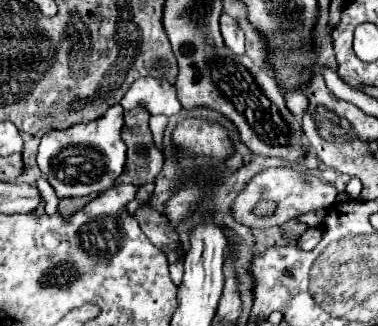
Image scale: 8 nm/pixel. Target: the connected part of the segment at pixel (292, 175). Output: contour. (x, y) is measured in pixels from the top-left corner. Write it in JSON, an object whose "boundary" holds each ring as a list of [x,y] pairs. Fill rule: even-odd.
{"boundary":[[[290,167],[264,169],[256,177],[252,177],[252,181],[246,185],[246,189],[238,195],[238,199],[234,203],[234,217],[236,217],[236,221],[240,221],[240,223],[244,223],[252,229],[282,225],[284,221],[288,221],[288,217],[292,219],[292,217],[308,213],[312,209],[328,209],[334,203],[336,195],[338,195],[336,187],[332,183],[320,181],[314,173],[304,173],[304,171],[298,171],[298,169],[290,169]],[[264,199],[274,201],[276,211],[272,215],[260,217],[260,215],[254,213],[254,207]]]}

